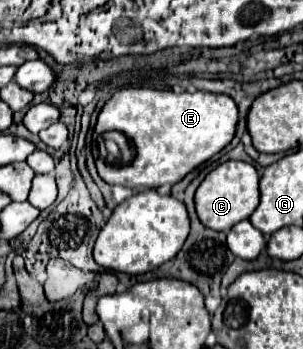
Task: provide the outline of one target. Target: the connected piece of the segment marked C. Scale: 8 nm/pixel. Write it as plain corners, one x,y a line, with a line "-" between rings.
225,161
215,167
199,185
195,193
195,209
199,221
215,231
229,231
235,223
251,217
259,205
259,173
245,161

